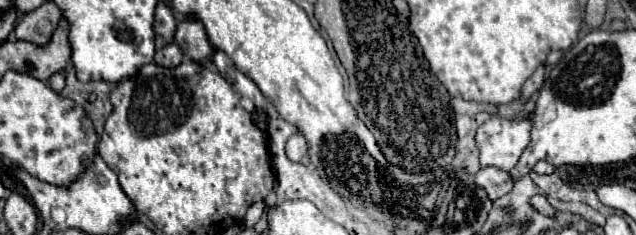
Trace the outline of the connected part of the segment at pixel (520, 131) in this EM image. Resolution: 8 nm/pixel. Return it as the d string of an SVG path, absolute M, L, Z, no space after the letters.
M492 117L486 121L476 135L482 167L494 165L510 171L530 143L530 127L528 117L516 121Z

